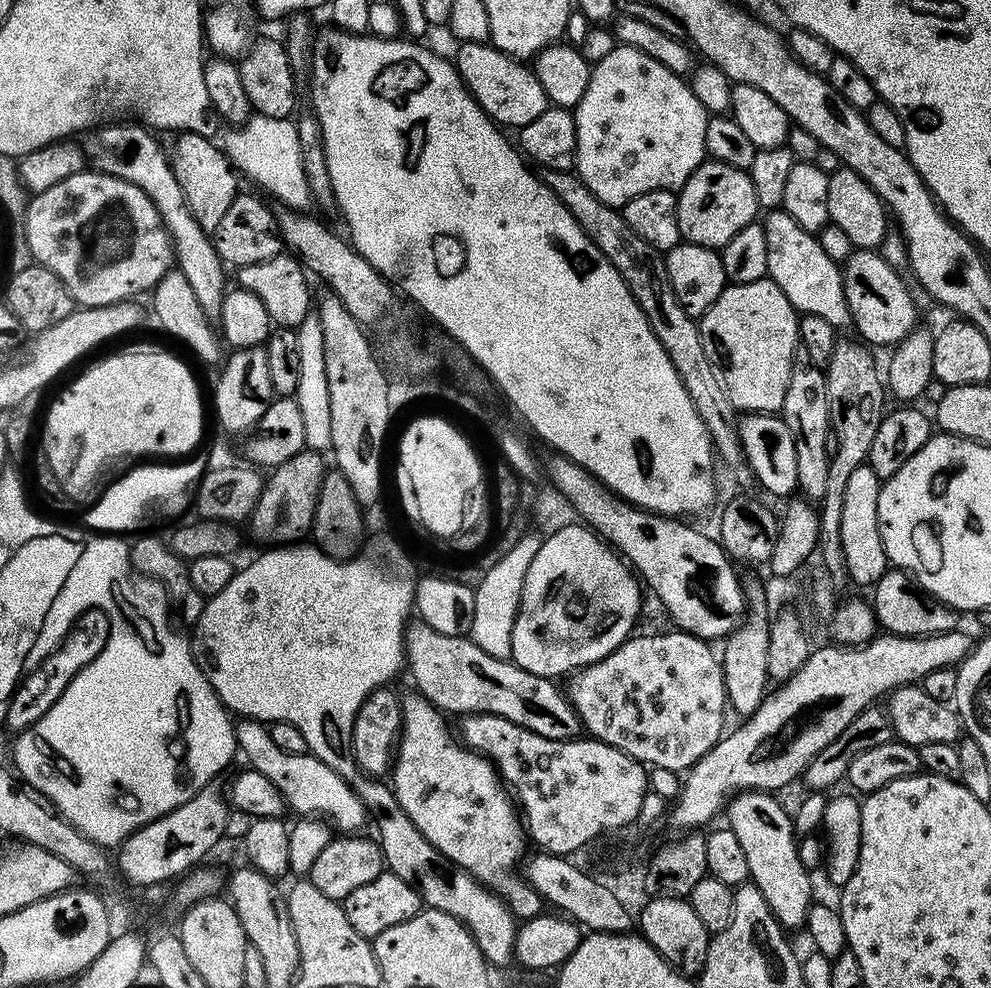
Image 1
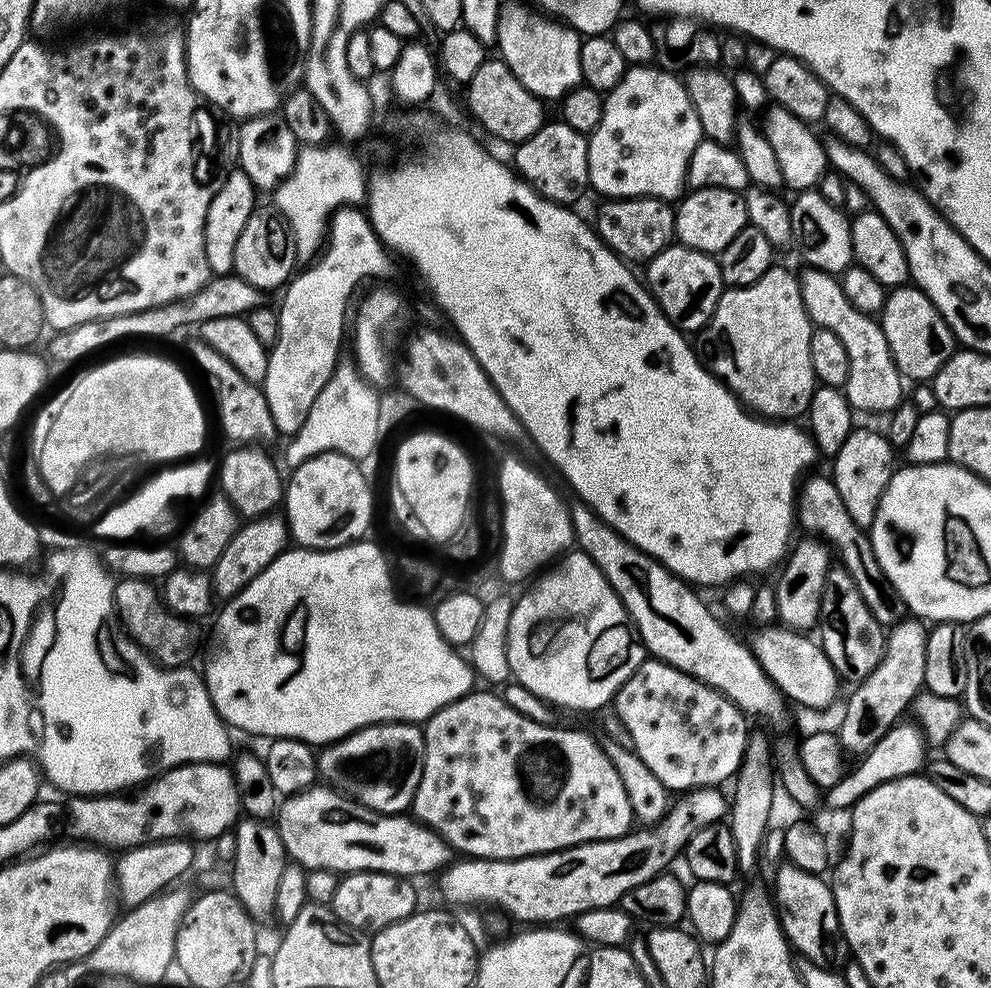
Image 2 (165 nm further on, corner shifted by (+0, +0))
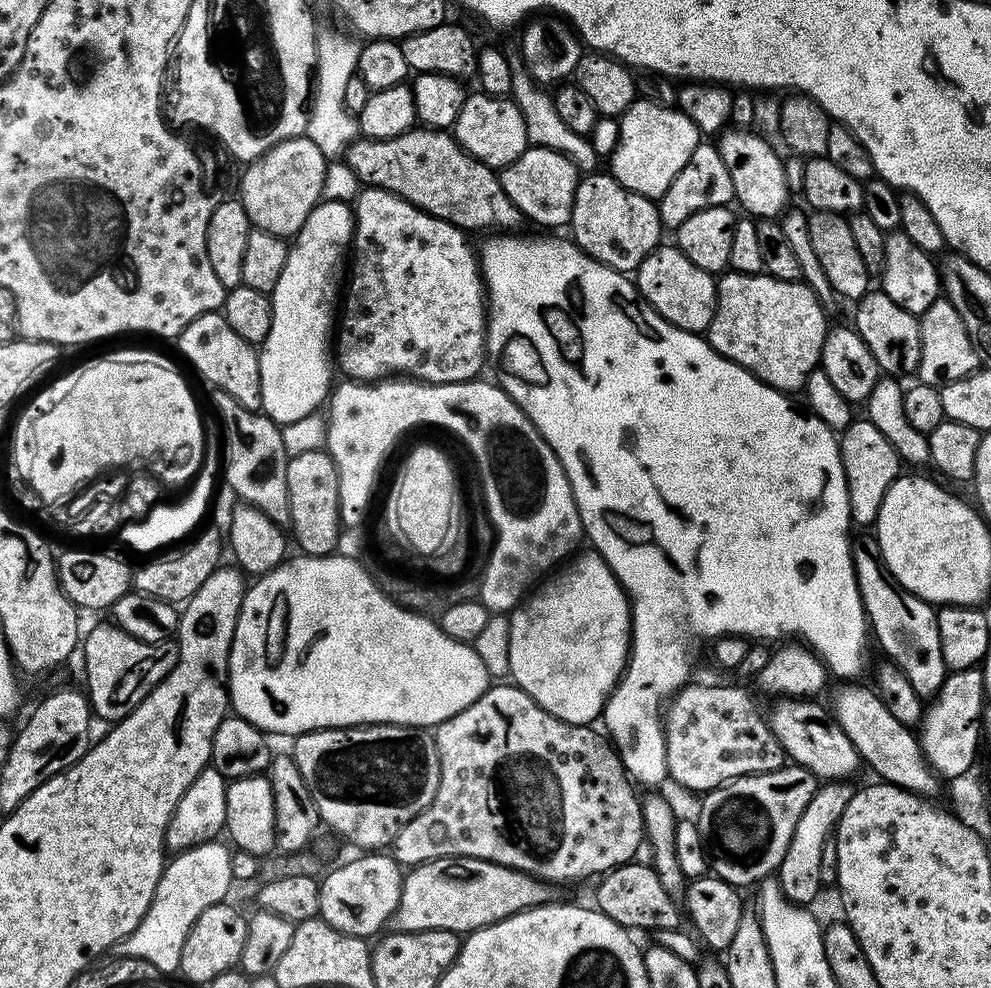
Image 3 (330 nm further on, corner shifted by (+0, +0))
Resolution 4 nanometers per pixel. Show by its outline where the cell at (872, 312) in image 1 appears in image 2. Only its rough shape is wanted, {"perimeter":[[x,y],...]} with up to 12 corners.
{"perimeter":[[921,288],[884,297],[880,328],[901,377],[928,382],[957,351]]}

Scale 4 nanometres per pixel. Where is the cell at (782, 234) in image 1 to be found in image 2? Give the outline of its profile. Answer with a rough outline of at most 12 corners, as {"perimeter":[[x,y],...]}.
{"perimeter":[[799,273],[813,325],[846,346],[857,413],[895,412],[906,384],[879,319],[833,273]]}

